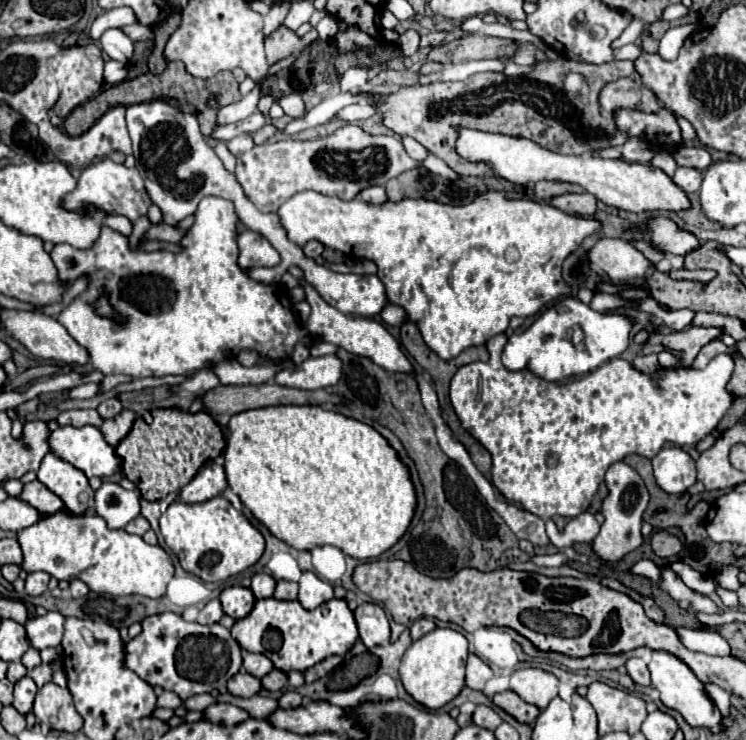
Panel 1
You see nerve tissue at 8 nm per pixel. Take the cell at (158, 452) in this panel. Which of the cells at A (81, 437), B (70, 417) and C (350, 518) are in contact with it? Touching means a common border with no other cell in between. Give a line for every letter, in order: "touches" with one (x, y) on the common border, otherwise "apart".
A: touches (119, 456)
B: apart
C: touches (224, 441)

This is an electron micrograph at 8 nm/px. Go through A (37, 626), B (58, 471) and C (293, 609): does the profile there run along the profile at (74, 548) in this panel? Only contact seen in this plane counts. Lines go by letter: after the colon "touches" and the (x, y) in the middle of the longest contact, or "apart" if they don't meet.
A: apart
B: touches (73, 513)
C: apart

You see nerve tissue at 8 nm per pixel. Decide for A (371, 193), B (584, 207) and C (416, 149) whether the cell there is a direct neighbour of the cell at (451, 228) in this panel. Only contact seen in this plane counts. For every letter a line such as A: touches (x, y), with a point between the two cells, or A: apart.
A: touches (371, 203)
B: touches (568, 212)
C: apart

